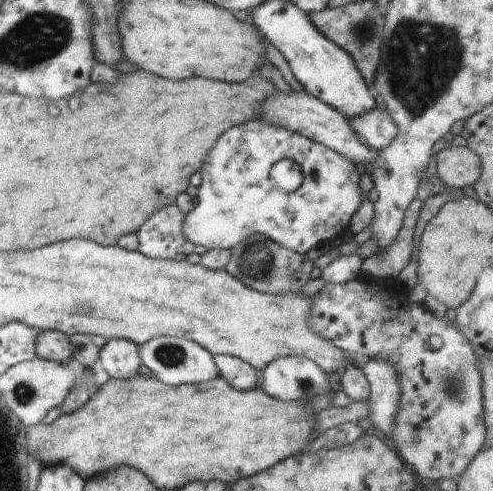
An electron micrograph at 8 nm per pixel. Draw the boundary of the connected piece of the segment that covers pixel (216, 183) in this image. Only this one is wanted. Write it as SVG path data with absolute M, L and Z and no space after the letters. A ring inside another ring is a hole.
M253 119L252 121L229 128L229 130L217 140L217 144L214 144L213 148L211 148L210 152L207 154L207 159L203 162L200 172L202 182L198 186L197 205L195 205L195 208L193 208L191 212L187 213L187 218L183 219L183 228L181 228L181 230L183 230L183 236L185 236L187 240L191 240L195 245L201 244L201 246L205 246L205 248L208 249L232 249L234 246L237 246L239 242L243 242L245 238L251 236L251 234L263 234L263 236L266 236L269 240L293 252L314 255L315 251L319 248L319 244L335 241L339 236L342 236L348 231L350 220L361 204L362 188L359 186L360 174L357 172L357 168L355 168L355 164L353 164L351 160L348 160L345 156L339 154L339 152L335 152L335 150L331 148L309 140L300 134L295 134L295 132L291 132L288 128L275 126L275 124L271 124L271 121L267 122L267 120ZM279 160L292 160L301 167L303 180L297 190L286 192L272 182L270 174L271 166L273 166L275 162L279 162Z

